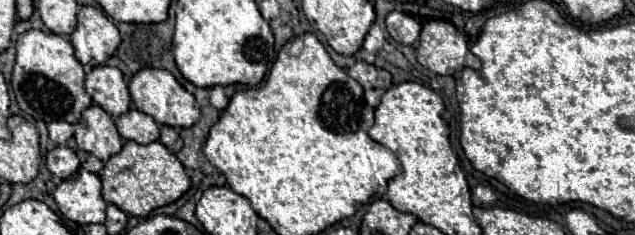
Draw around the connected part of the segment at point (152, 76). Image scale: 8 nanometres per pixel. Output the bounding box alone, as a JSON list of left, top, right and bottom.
[128,68,200,128]

